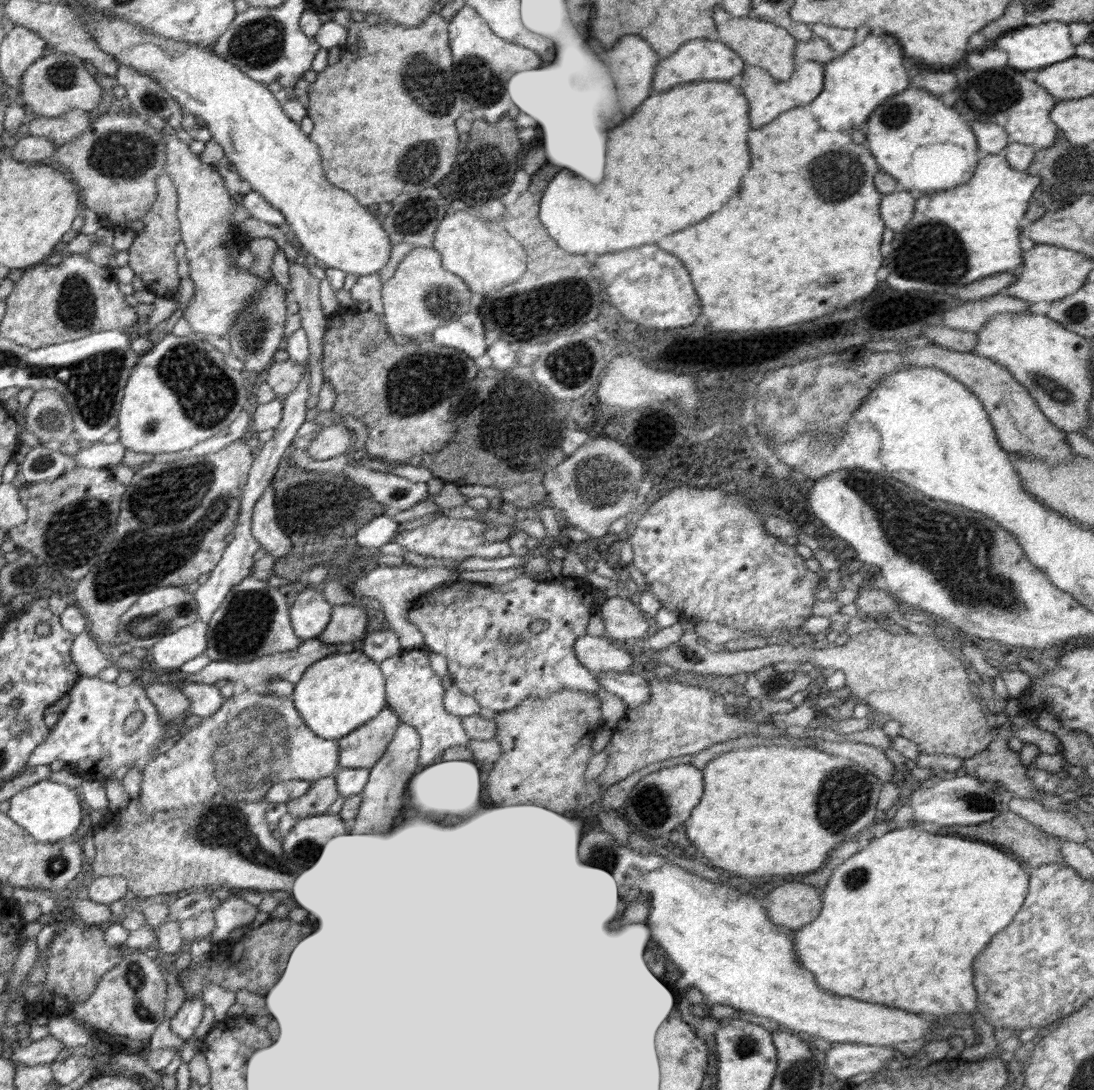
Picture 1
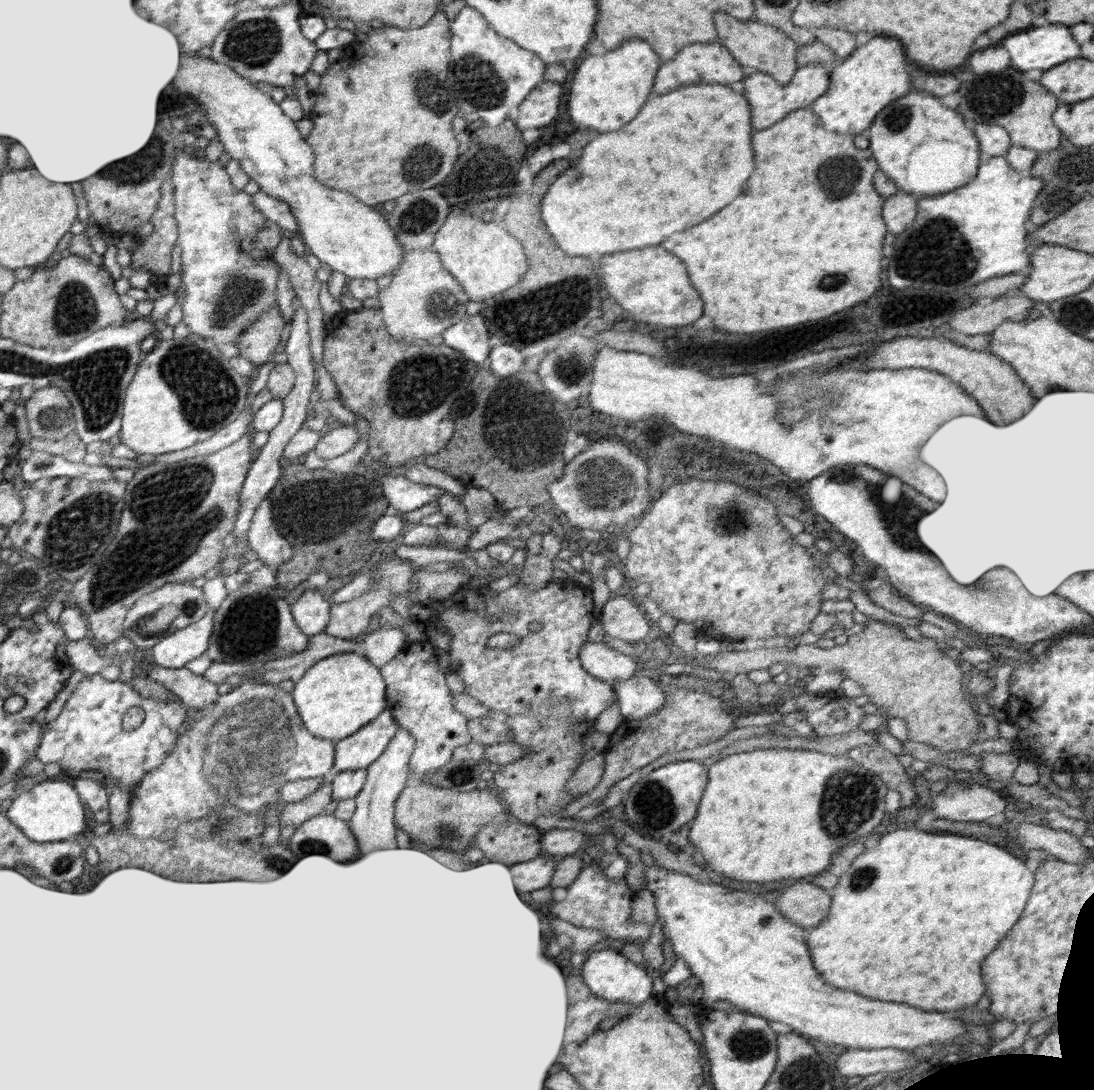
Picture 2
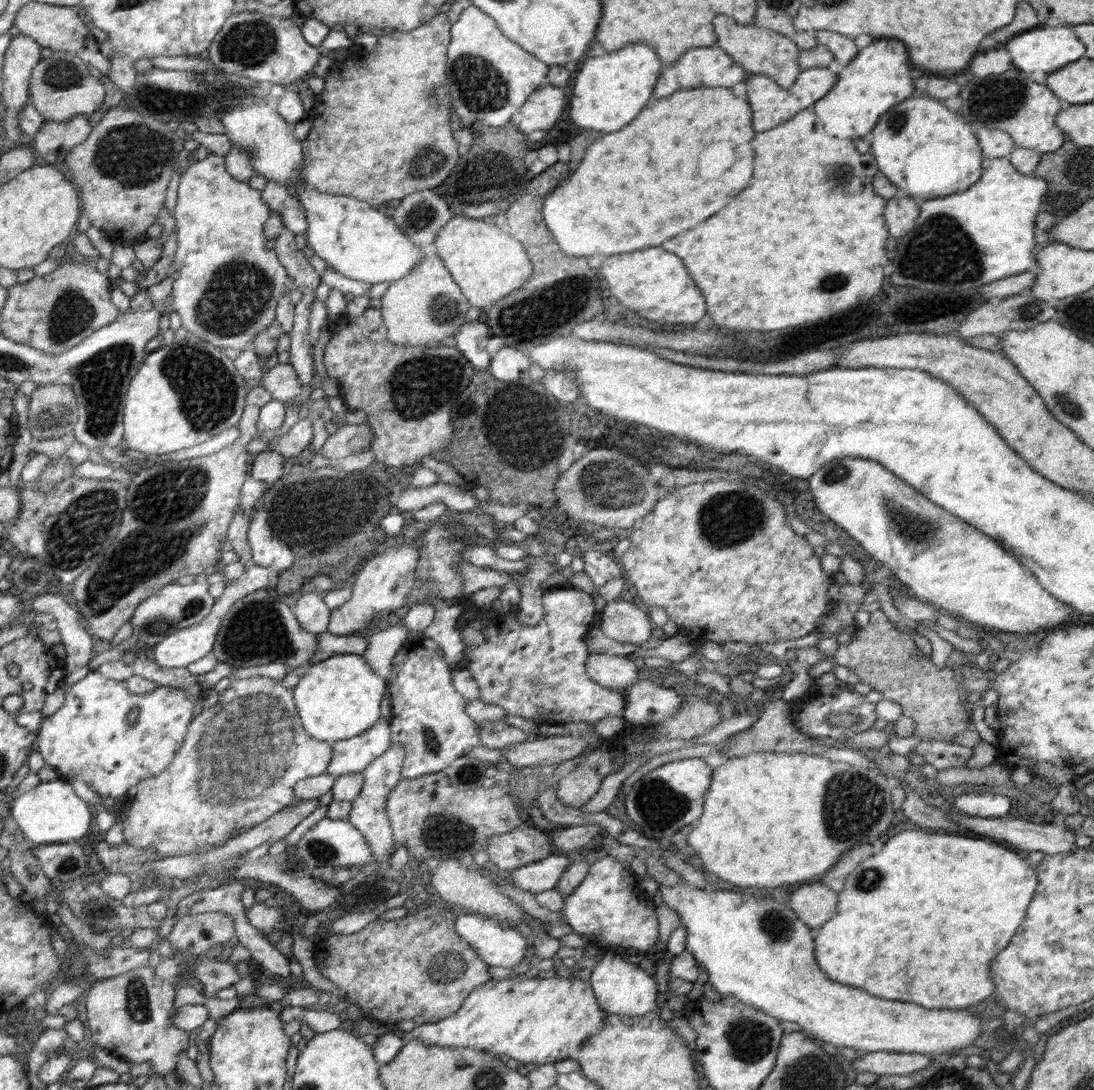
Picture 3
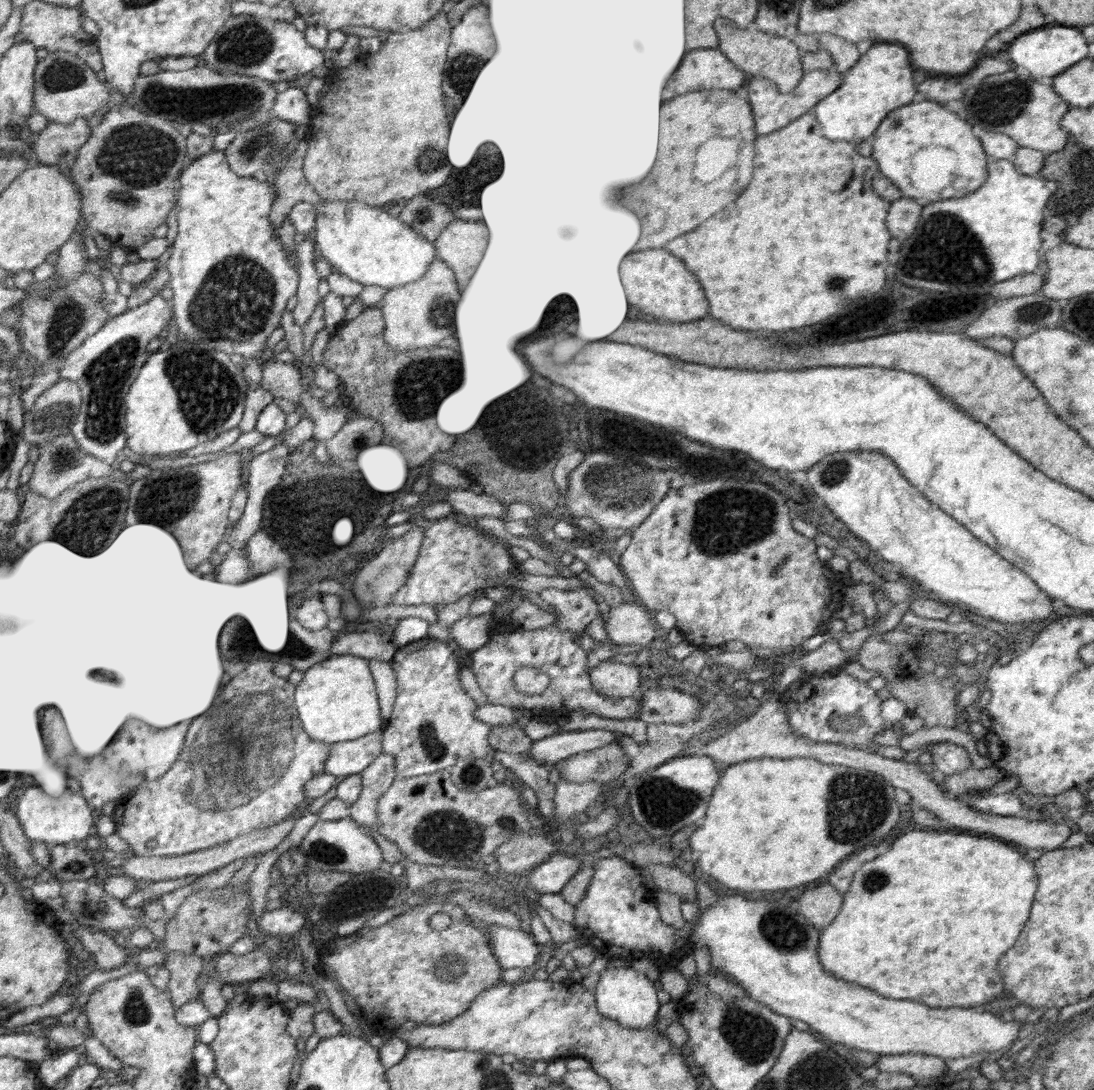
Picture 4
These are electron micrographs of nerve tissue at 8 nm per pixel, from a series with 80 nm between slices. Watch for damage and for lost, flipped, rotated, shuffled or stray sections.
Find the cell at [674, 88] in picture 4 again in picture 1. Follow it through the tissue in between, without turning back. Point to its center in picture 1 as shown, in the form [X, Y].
[699, 60]

